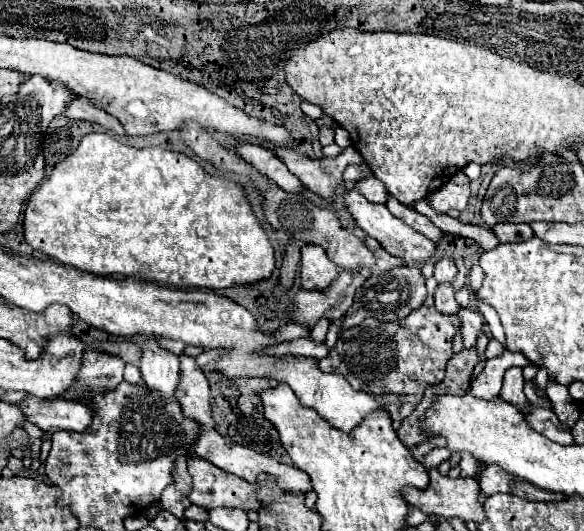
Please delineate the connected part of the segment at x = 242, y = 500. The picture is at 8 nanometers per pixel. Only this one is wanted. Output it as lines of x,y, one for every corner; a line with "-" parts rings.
191,458
187,464
193,478
193,490
189,494
191,504
205,510
231,506
249,512
261,508
255,484
225,472
203,458

